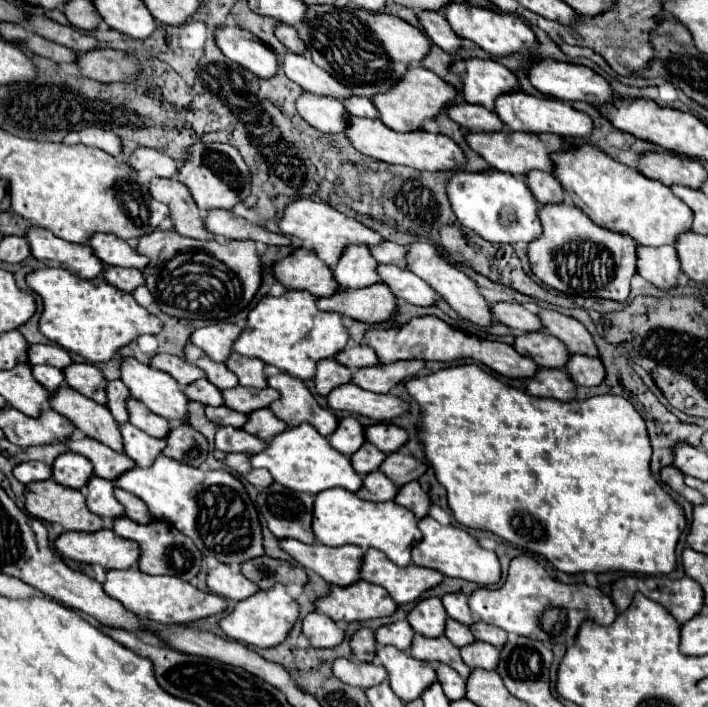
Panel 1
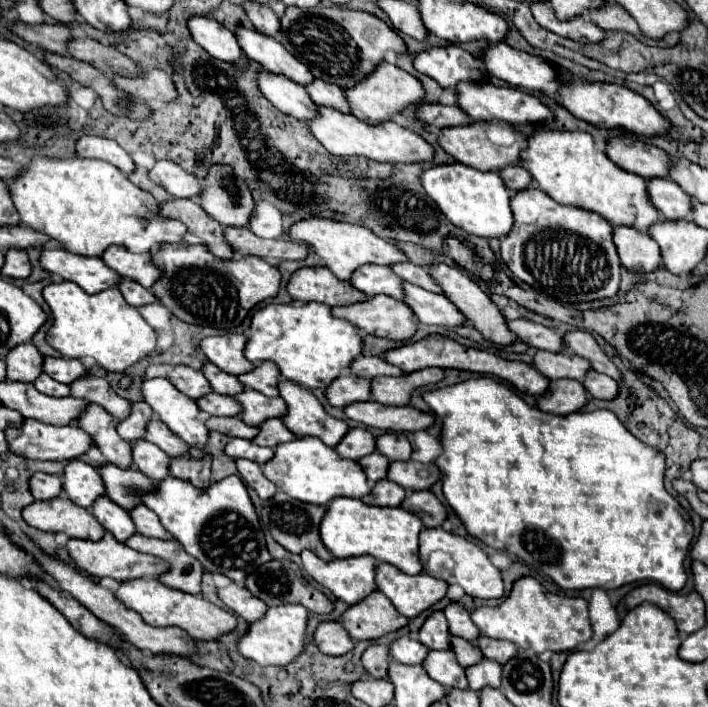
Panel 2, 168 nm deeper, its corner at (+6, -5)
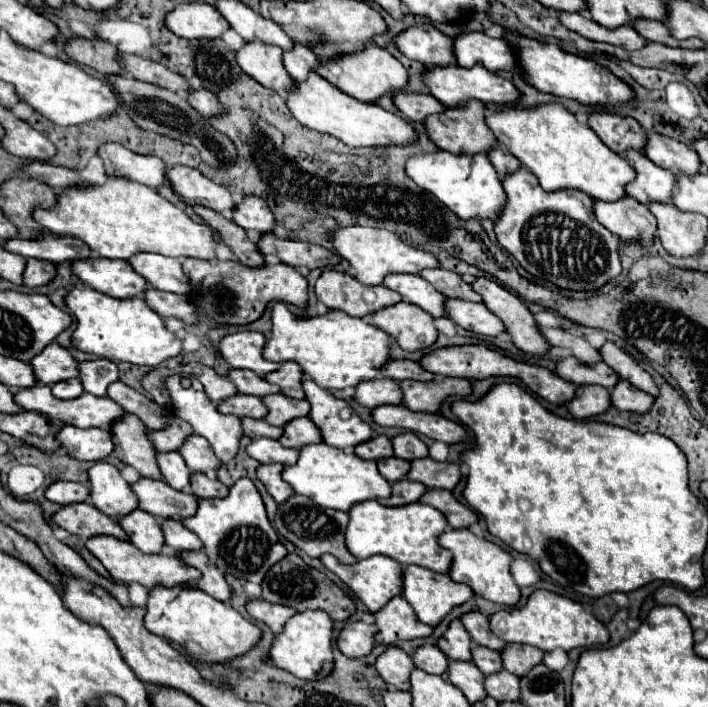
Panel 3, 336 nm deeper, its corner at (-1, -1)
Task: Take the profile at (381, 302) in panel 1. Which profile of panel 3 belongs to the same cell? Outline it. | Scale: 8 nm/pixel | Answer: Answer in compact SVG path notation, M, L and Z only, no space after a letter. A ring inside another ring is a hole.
M397 303L371 315L373 325L393 335L405 351L419 351L431 347L437 341L439 331L433 325L433 317L409 303Z

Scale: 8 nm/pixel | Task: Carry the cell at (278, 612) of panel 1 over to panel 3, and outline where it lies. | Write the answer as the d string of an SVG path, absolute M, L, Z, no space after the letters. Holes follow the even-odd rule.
M303 611L297 613L285 625L285 631L279 633L271 647L271 659L285 671L293 673L305 681L321 681L333 671L333 621L325 611ZM325 669L325 675L319 675Z

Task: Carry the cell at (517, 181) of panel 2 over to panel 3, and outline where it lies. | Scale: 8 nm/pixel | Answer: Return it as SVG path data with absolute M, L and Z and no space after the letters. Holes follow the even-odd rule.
M495 145L495 147L487 153L487 157L489 157L489 161L493 163L493 167L495 167L495 171L497 171L499 177L501 177L501 175L507 175L507 173L513 173L513 171L517 171L517 169L521 167L519 159L513 157L509 151L505 151L501 145Z

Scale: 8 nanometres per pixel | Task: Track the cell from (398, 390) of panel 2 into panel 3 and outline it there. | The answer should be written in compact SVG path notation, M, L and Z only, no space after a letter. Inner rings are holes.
M441 377L437 381L421 383L421 381L401 381L399 383L405 397L405 407L411 411L423 411L423 413L439 413L441 403L455 395L455 397L467 397L471 395L471 383L467 379L451 379Z

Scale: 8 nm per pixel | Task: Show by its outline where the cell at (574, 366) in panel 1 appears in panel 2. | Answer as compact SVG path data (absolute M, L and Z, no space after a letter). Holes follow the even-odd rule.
M594 369L586 371L582 385L596 399L612 399L618 393L618 383L614 379L610 379L610 377L594 371Z

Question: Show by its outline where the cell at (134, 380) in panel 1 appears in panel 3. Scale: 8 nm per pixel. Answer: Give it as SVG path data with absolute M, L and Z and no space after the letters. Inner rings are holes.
M181 375L169 377L169 379L165 381L165 385L167 385L167 391L169 391L171 399L173 399L175 415L181 417L181 419L185 419L185 421L193 427L195 435L205 437L205 439L211 443L215 455L217 455L223 463L231 461L231 459L237 455L239 443L241 443L241 437L243 437L241 419L235 417L235 415L223 415L223 413L219 413L217 407L211 403L211 399L205 395L201 383L197 383L195 377L189 377L189 387L183 387Z

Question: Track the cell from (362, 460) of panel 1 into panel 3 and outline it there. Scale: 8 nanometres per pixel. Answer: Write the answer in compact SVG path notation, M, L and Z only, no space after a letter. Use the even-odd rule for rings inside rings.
M391 457L391 459L379 459L377 465L379 465L379 473L381 473L389 483L401 481L401 479L409 473L409 467L411 467L409 461L397 459L397 457Z

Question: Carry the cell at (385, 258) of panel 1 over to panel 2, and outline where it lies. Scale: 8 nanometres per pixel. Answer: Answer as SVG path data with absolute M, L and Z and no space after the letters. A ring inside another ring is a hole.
M406 261L406 263L392 263L390 269L392 269L396 275L400 275L400 279L404 279L404 281L408 281L408 283L414 283L414 285L418 285L418 287L422 287L422 289L440 293L440 287L430 279L428 271L426 271L424 267L420 267L420 265L414 265L414 263Z

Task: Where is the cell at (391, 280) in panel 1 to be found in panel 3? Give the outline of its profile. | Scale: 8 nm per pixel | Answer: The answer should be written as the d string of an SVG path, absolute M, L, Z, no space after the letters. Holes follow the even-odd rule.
M447 299L447 315L453 323L461 325L467 331L473 331L477 335L497 337L505 333L505 325L499 317L495 317L483 303L471 303L471 301L457 301Z

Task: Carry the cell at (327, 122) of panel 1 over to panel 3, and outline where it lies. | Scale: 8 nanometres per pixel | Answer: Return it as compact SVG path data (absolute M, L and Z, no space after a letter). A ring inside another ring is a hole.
M255 39L253 43L245 43L235 57L239 67L263 87L269 87L273 91L289 91L293 79L281 63L281 53L283 51L279 47L271 47L269 43L257 43Z

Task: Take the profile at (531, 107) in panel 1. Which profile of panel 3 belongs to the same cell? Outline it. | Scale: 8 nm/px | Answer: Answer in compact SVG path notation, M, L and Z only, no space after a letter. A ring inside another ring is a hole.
M459 65L425 67L425 71L421 75L423 75L423 81L425 81L427 89L429 89L429 95L439 99L445 107L461 105L471 97L479 99L483 103L493 101L493 103L499 103L499 105L509 105L509 103L515 103L519 99L519 91L513 87L511 81L507 81L501 75L491 73L491 71L487 71L485 67L479 67L479 65L471 67L471 69L465 69L465 67L459 67Z

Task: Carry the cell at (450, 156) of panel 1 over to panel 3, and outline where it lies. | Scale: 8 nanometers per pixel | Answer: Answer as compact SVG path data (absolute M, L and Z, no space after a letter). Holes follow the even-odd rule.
M309 73L307 81L293 81L293 89L285 93L285 103L299 123L313 131L329 133L349 147L407 145L417 137L415 129L401 117L385 111L377 103L361 103L351 95L345 95L317 73Z

